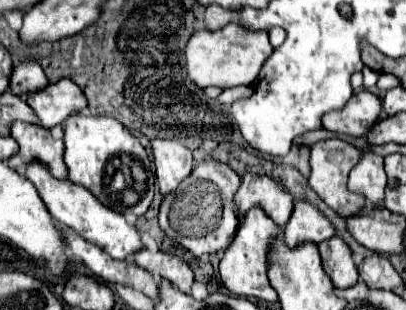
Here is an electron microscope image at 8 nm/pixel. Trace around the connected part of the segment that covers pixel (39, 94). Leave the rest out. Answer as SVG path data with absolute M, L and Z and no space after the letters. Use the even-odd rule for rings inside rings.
M59 79L47 87L25 95L27 105L35 111L39 125L51 129L63 123L71 113L81 111L87 105L83 91L71 79Z

